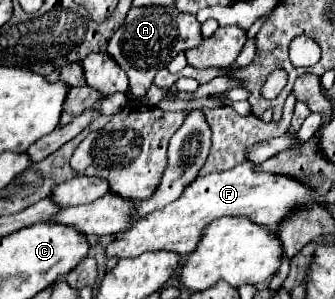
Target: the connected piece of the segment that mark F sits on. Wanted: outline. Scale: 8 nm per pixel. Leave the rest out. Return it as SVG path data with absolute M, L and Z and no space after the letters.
M243 162L225 172L213 172L213 174L195 178L175 202L137 220L129 232L113 240L105 248L105 256L135 258L147 250L169 250L183 256L195 250L203 228L215 218L247 216L257 224L265 224L267 228L277 228L277 224L283 218L295 212L295 204L299 200L317 200L317 198L319 198L319 192L315 188L309 188L289 176L261 174L253 164Z

